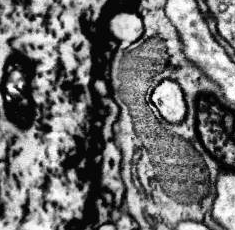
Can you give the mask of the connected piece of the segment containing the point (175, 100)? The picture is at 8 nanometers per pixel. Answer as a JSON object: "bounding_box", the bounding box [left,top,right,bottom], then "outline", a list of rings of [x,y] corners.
{"bounding_box":[151,79,187,123],"outline":[[[163,79],[153,89],[151,101],[159,109],[163,119],[167,119],[169,123],[181,123],[185,119],[185,113],[187,113],[185,97],[183,97],[183,91],[179,89],[179,85],[175,81]]]}

